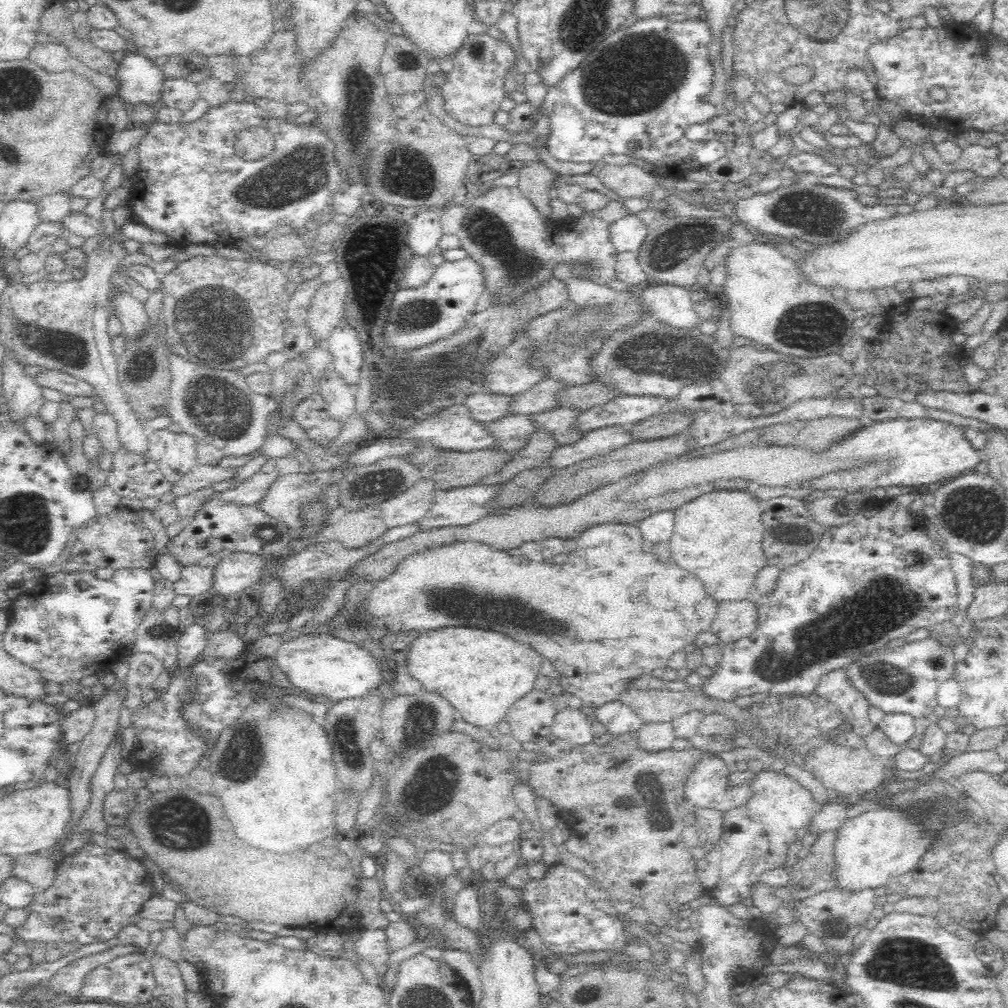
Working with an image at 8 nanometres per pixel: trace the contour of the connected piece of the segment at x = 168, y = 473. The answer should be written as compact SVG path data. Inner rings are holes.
M159 430L148 439L147 453L172 485L198 464L197 441L172 430Z

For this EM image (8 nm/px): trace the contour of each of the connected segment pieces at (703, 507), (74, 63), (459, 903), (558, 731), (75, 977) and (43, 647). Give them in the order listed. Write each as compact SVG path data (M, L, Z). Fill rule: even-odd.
M718 488L696 496L676 510L672 556L682 568L694 570L710 590L720 590L714 598L726 601L746 598L753 590L757 575L770 566L762 549L765 533L762 516L764 506L760 498L748 490L730 492L726 488Z
M36 44L30 50L30 60L46 72L64 72L78 67L81 62L61 44Z
M475 886L462 888L456 897L452 913L456 925L474 933L481 928L482 905L478 901L478 893Z
M568 707L555 715L552 733L570 743L585 745L592 743L595 738L591 723L589 712Z
M138 944L113 946L103 952L88 956L87 958L74 960L71 964L60 968L60 970L49 979L48 991L51 994L65 994L66 996L78 999L80 987L82 986L84 978L88 972L102 964L107 964L117 957L122 956L122 954L142 954L145 948L145 946L139 946Z
M148 569L118 570L110 580L100 580L94 574L76 573L47 577L48 590L25 593L8 610L9 625L2 634L6 651L36 669L51 688L68 679L91 681L102 670L120 660L132 647L138 626L146 620L151 610L156 583Z

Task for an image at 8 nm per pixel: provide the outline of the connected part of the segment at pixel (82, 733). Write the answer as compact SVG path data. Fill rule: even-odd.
M82 702L81 707L61 717L61 734L63 742L82 741L92 731L95 722L95 710L91 702Z

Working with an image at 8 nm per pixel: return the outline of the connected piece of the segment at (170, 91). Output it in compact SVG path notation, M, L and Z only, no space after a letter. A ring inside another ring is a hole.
M164 77L159 105L186 112L199 98L196 82L182 77Z

